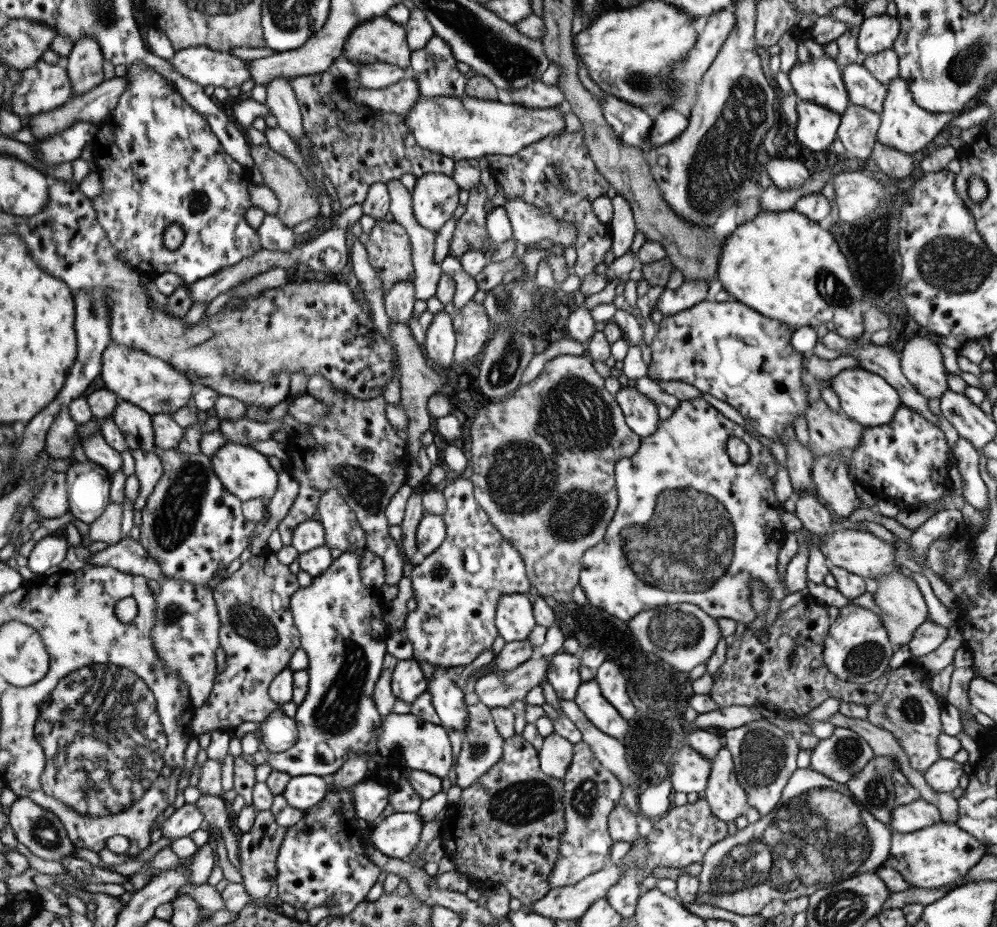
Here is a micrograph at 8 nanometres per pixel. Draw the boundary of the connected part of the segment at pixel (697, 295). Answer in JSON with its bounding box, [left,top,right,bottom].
[655,279,709,318]

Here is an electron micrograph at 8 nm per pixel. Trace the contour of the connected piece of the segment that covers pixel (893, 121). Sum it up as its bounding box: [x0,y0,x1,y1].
[876,77,959,154]

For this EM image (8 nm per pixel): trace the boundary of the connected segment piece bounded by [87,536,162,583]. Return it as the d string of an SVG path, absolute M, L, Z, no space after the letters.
M129 536L121 538L116 544L107 545L99 552L93 552L87 563L92 566L110 566L123 574L141 576L157 583L162 579L157 561L149 557L141 544Z

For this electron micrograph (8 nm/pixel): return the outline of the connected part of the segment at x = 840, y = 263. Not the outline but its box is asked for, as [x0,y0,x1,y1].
[716,210,863,339]

